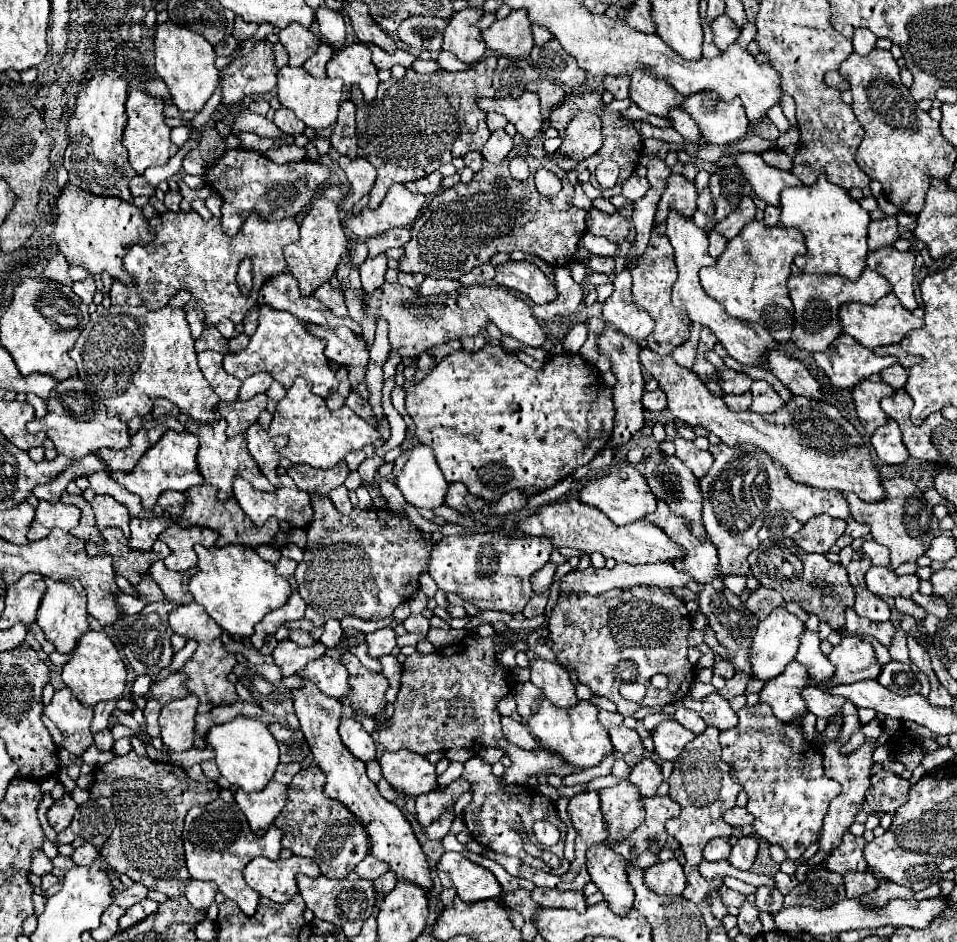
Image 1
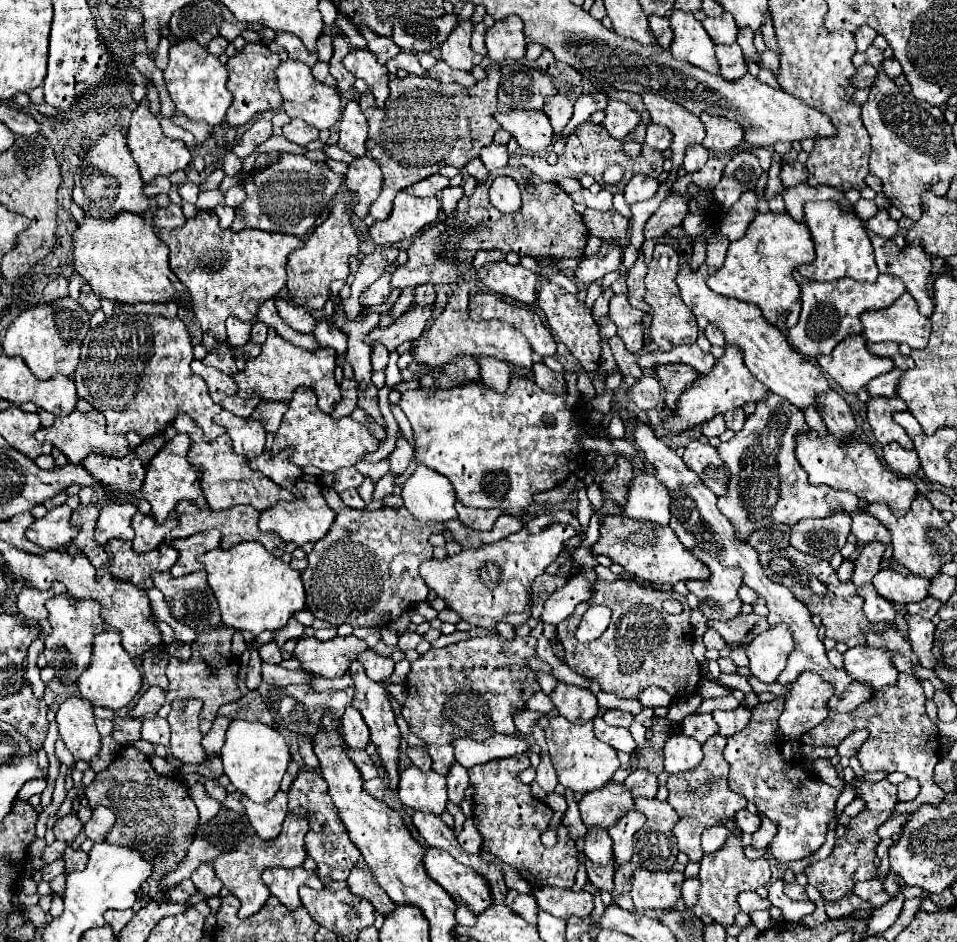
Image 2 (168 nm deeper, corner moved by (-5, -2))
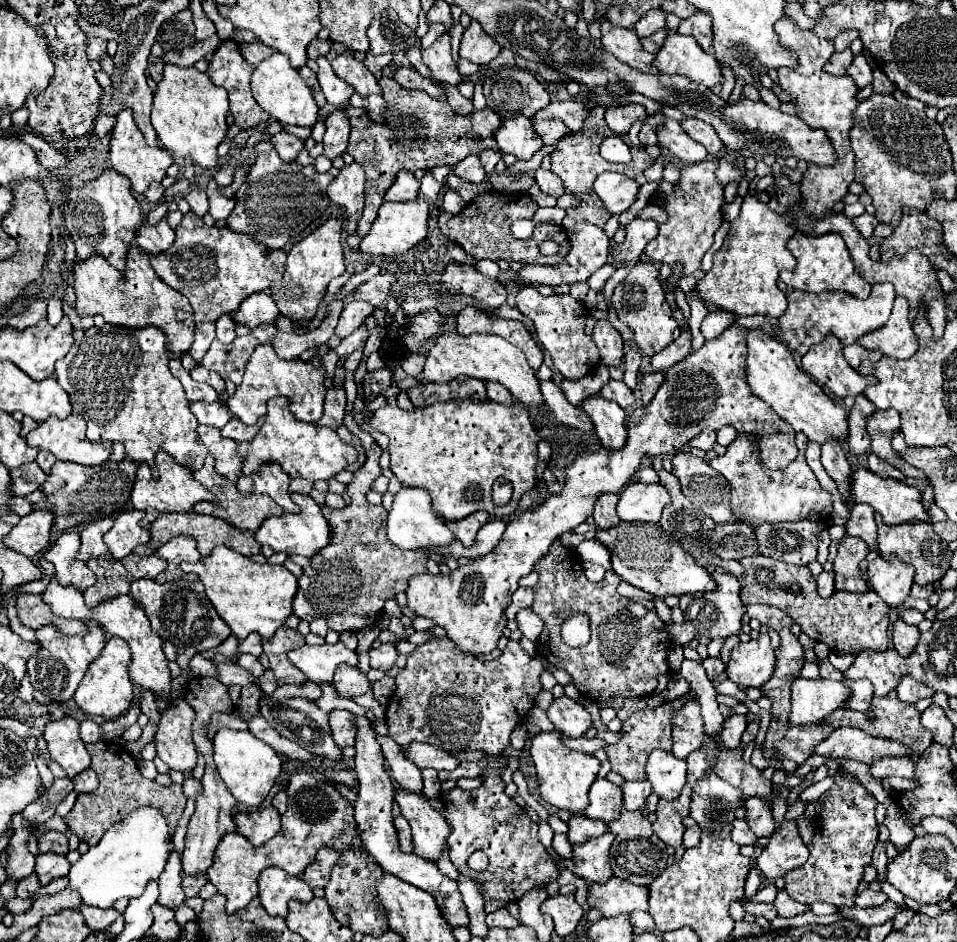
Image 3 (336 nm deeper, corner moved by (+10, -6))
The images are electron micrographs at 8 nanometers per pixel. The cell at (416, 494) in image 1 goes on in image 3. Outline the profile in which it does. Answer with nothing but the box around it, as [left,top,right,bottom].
[388,487,454,549]

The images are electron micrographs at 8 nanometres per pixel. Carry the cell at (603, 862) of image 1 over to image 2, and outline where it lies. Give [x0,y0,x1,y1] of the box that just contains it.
[585,829,615,867]

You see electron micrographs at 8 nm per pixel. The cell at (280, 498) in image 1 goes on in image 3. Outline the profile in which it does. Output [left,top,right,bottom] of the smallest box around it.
[254,493,332,559]

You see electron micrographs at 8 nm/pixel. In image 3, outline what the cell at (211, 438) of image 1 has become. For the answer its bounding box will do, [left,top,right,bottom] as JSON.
[192,455,284,533]

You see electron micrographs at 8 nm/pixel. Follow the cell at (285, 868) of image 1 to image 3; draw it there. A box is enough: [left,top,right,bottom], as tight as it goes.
[258,867,314,917]

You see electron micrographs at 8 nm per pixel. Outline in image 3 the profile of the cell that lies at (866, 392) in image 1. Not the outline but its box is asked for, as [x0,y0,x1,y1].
[868,409,926,481]

